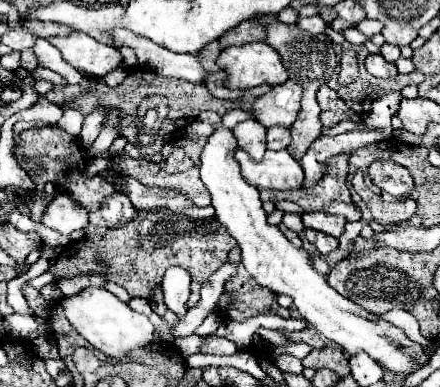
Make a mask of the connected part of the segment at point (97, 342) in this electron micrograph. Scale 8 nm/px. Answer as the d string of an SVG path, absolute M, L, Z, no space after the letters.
M83 289L79 295L63 299L65 315L71 321L71 325L101 353L105 353L111 359L123 359L129 357L139 347L145 347L155 341L155 329L149 317L133 311L127 303L117 299L107 289Z

